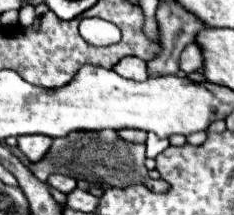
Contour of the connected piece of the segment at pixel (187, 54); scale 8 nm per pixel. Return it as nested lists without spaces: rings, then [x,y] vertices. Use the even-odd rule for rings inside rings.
[[[195,43],[187,45],[187,47],[183,49],[181,57],[179,57],[181,71],[183,71],[183,73],[193,73],[193,71],[197,71],[197,69],[201,67],[201,63],[203,63],[203,59],[201,59],[201,51],[199,51],[199,47],[197,47]]]

